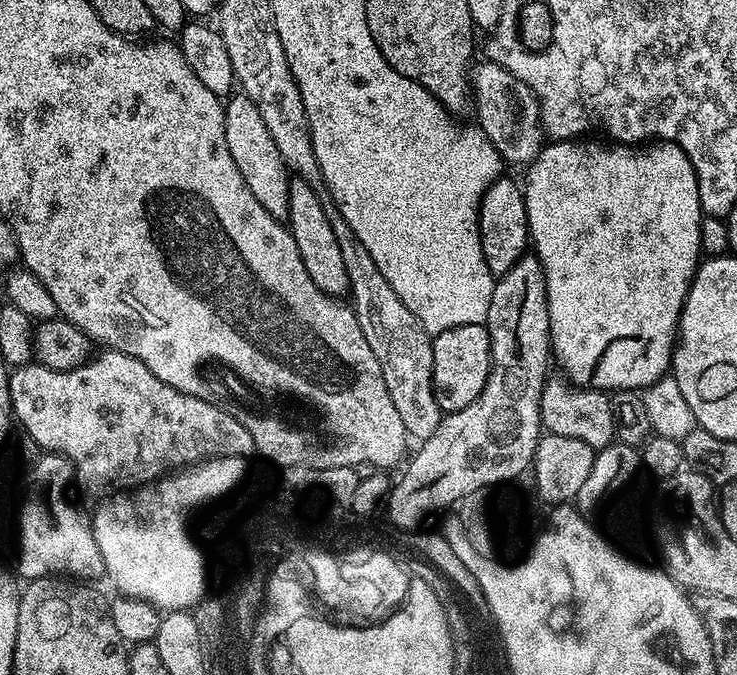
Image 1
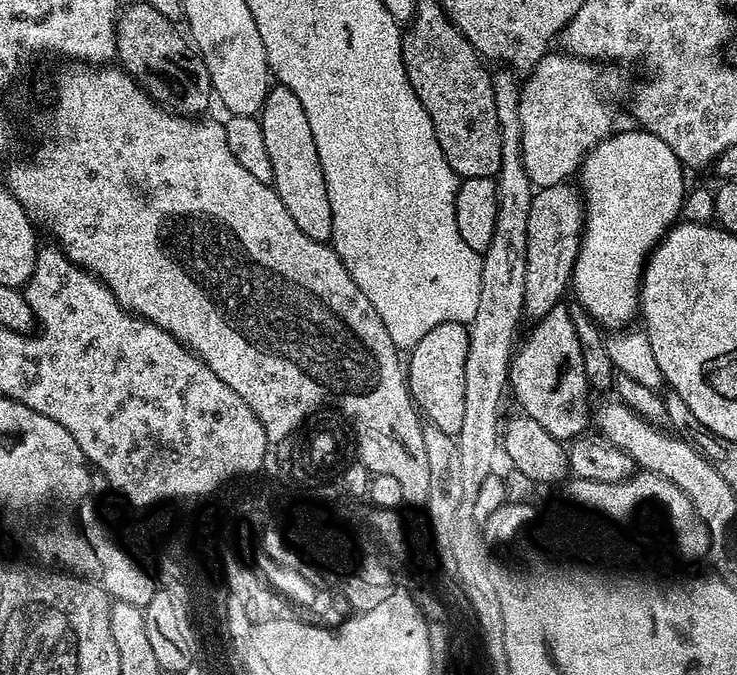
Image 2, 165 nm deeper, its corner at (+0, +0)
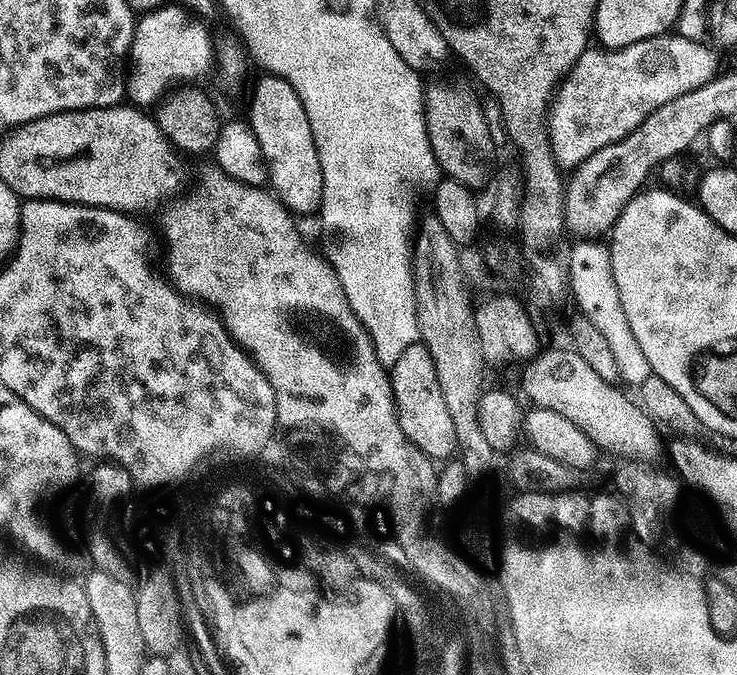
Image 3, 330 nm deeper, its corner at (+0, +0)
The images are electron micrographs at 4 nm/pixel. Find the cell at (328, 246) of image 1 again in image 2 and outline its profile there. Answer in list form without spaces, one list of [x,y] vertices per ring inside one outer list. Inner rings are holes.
[[[272,86],[268,89],[268,97],[264,107],[258,113],[262,126],[262,138],[266,138],[266,154],[270,154],[272,167],[272,184],[278,198],[282,198],[282,206],[294,218],[294,226],[306,238],[319,242],[328,242],[332,239],[332,215],[330,214],[330,198],[326,190],[326,178],[322,174],[322,166],[318,162],[318,150],[314,146],[314,136],[310,134],[310,124],[306,122],[306,112],[298,98],[294,98],[291,90],[283,86]]]

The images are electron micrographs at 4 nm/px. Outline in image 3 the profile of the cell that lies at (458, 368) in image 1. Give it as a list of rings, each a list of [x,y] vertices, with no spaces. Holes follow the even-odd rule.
[[[419,342],[406,346],[398,362],[390,365],[390,379],[402,434],[406,434],[408,441],[418,446],[418,450],[425,452],[429,460],[447,461],[457,451],[454,421],[446,410],[442,386],[438,386],[438,374],[434,374],[434,358],[430,358],[430,350],[426,350],[426,346]]]

